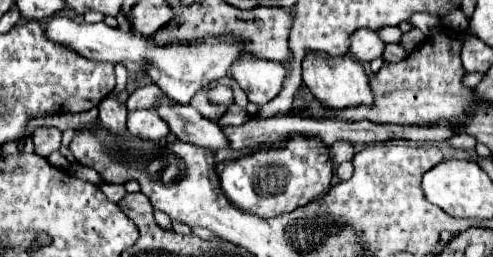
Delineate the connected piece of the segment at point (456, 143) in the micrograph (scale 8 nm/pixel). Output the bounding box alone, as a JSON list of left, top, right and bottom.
[447,135,477,150]

